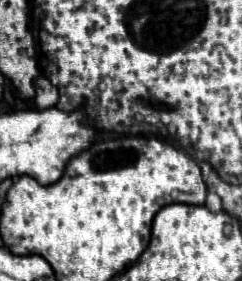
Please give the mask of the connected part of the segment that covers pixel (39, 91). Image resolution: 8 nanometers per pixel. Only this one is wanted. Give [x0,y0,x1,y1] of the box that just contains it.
[34,76,58,108]

